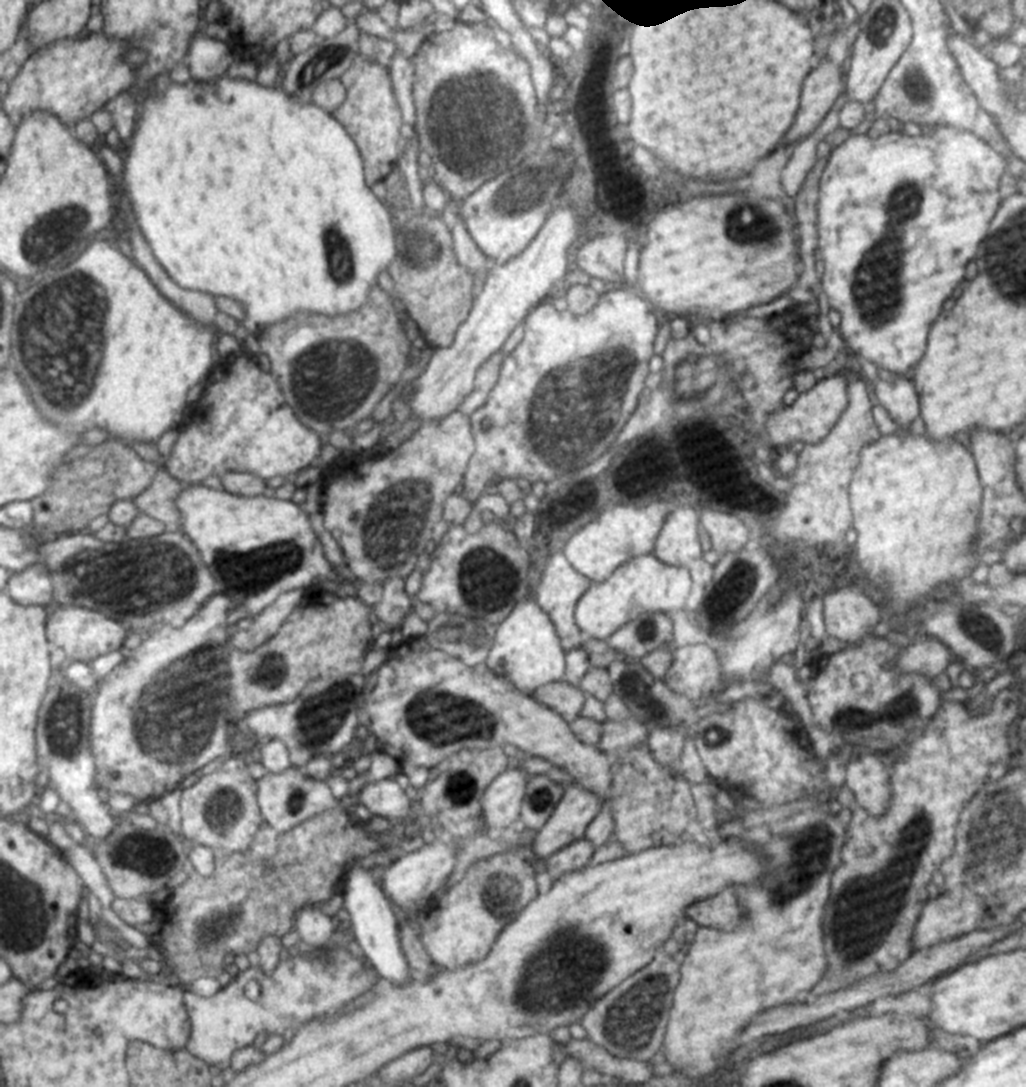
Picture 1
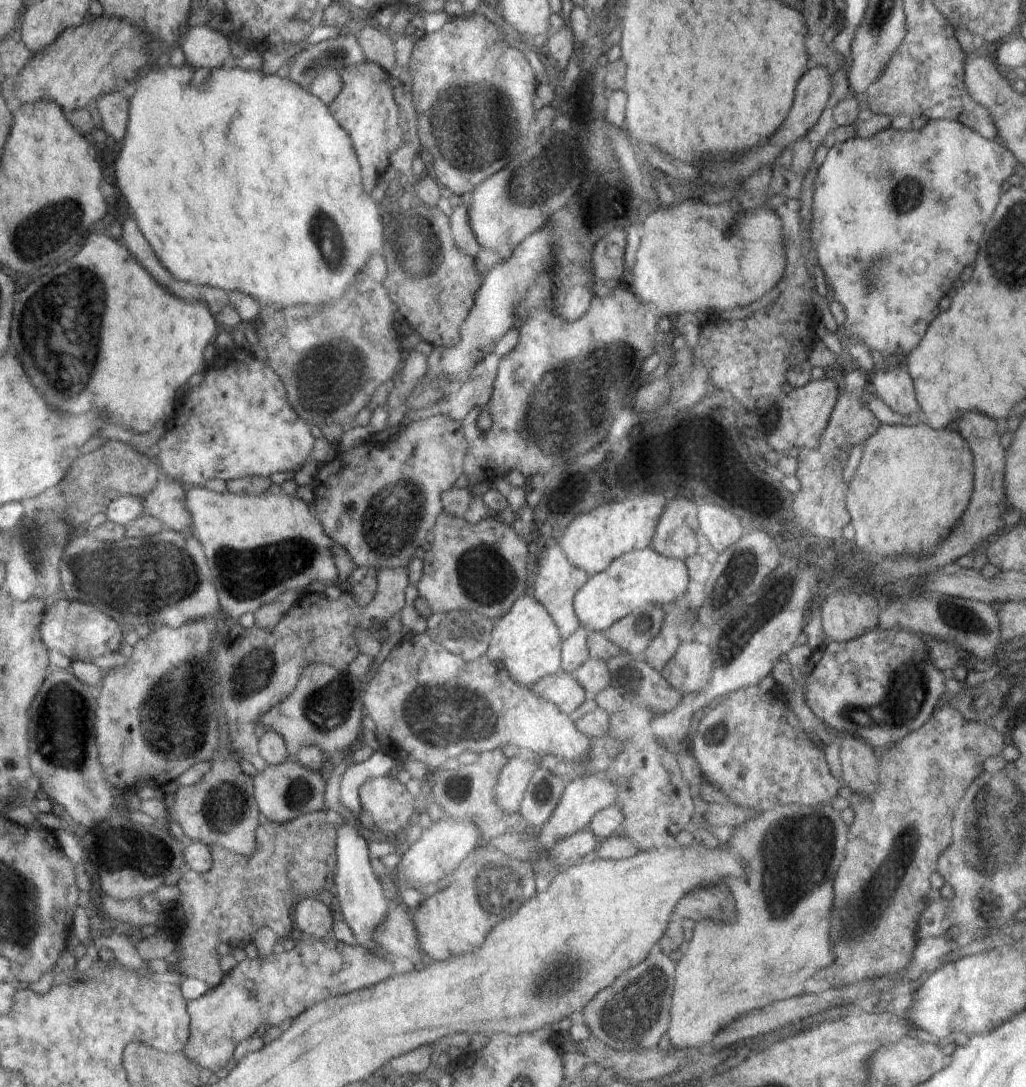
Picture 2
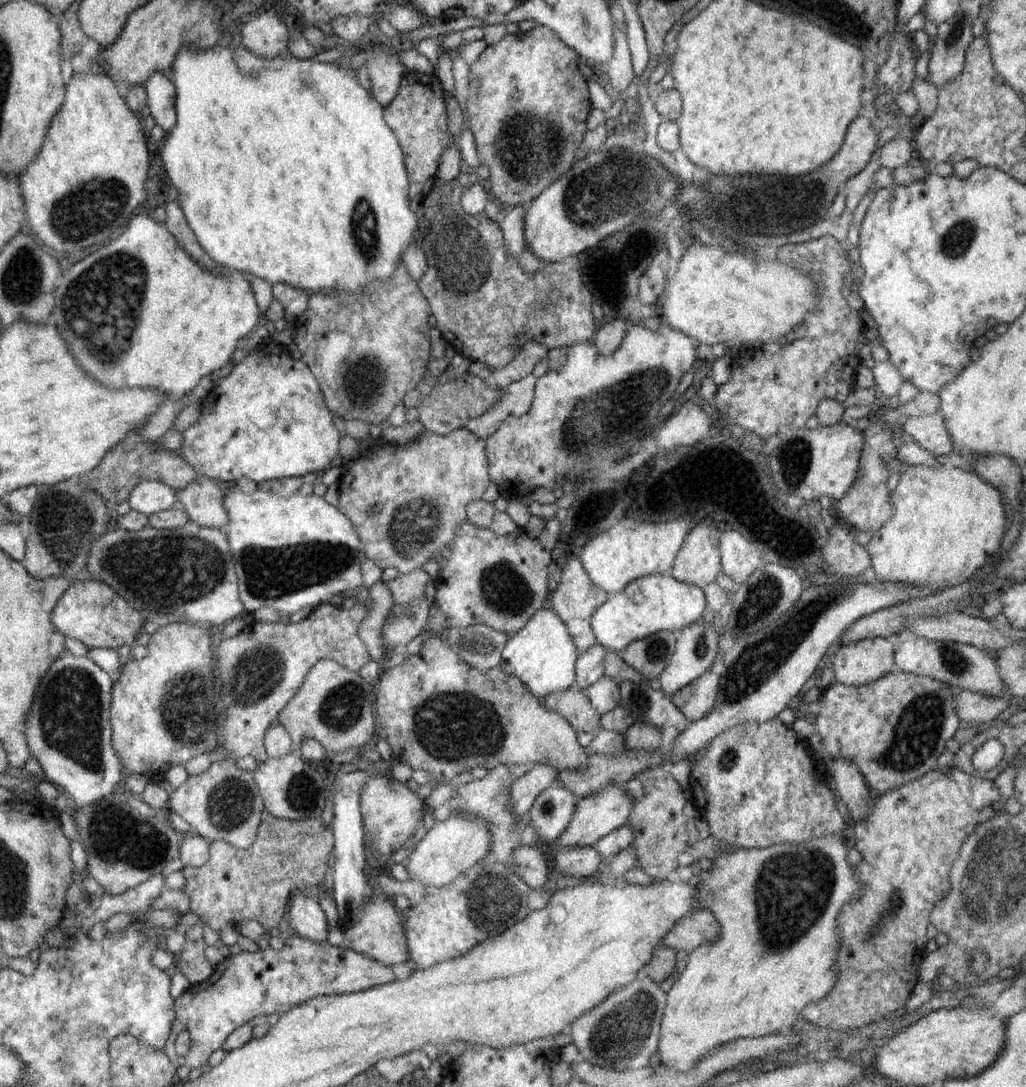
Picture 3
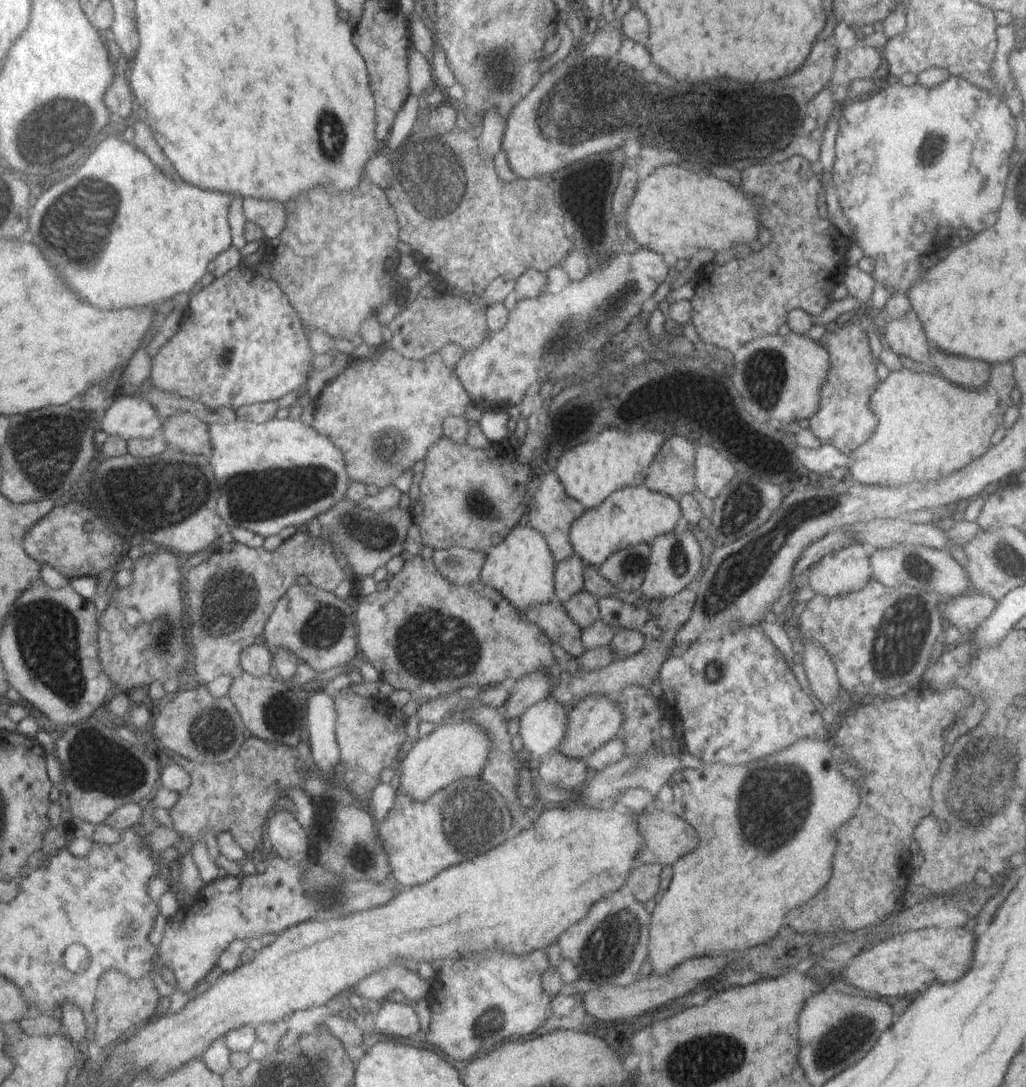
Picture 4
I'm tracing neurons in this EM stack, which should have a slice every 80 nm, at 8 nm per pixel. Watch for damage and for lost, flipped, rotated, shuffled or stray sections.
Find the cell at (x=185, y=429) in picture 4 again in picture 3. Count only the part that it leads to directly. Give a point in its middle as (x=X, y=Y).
(x=205, y=504)

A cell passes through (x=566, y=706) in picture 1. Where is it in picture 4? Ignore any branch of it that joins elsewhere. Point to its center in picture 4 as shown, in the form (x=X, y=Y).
(x=561, y=629)

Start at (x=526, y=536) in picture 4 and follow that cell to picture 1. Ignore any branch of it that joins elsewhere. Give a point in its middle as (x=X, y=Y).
(x=527, y=650)

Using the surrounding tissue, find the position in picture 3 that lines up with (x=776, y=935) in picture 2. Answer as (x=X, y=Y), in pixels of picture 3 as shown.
(x=769, y=974)

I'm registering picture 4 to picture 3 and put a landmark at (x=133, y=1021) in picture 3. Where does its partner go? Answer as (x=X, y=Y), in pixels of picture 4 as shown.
(x=119, y=949)

